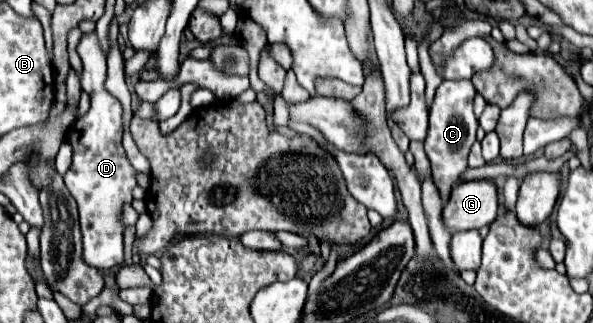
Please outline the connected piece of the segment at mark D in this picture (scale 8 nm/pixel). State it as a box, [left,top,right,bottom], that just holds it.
[65,34,135,270]

